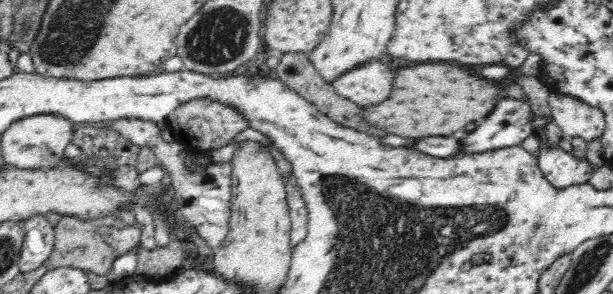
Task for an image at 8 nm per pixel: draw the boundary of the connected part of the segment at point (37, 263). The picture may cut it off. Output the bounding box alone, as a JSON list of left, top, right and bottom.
[19,217,55,273]

